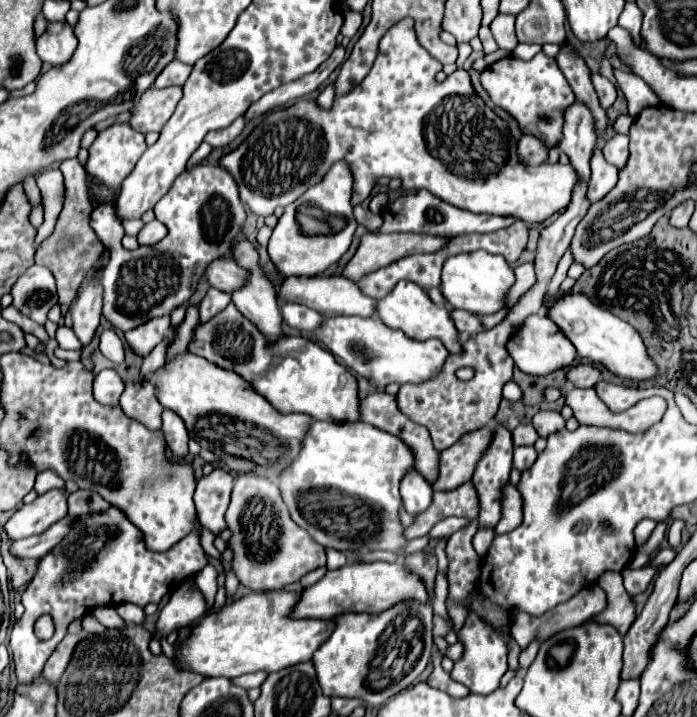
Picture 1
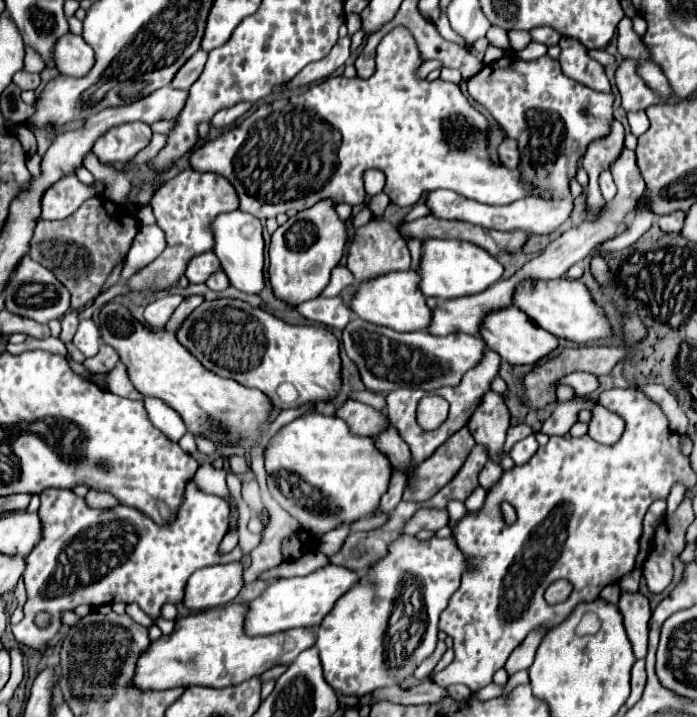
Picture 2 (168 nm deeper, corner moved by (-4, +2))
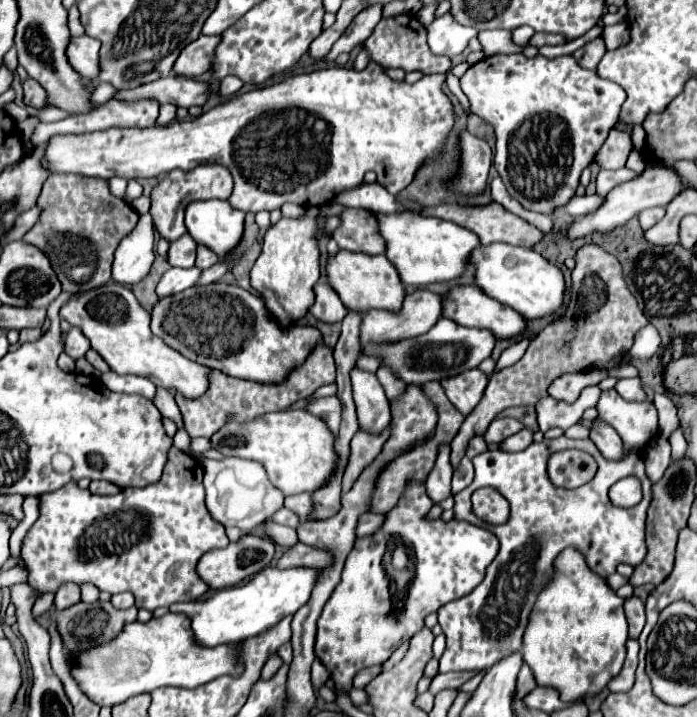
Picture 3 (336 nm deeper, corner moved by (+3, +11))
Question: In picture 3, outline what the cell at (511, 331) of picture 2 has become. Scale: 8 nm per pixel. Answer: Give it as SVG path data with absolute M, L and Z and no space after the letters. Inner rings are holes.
M466 285L466 287L454 287L446 297L444 297L444 317L450 317L452 321L464 325L464 327L474 327L474 329L488 329L492 335L500 339L512 339L520 337L526 333L528 323L524 317L520 317L514 309L498 303L496 299L488 297L478 285Z

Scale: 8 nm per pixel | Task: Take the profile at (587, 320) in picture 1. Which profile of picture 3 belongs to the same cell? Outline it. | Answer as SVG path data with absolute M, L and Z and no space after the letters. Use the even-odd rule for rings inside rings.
M488 245L472 253L472 267L476 273L478 287L484 287L492 299L512 307L526 319L542 319L552 313L558 313L564 305L566 281L560 267L548 263L540 253L526 247L512 245Z

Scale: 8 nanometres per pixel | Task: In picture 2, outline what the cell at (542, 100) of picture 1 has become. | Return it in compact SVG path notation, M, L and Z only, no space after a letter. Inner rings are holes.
M505 54L501 60L491 62L483 66L479 74L467 80L467 90L469 96L481 104L489 114L501 124L505 130L507 138L517 140L519 154L521 154L521 164L519 164L519 174L525 182L525 186L531 186L531 196L537 198L565 198L569 194L569 182L575 178L579 162L587 150L587 146L611 132L611 122L613 122L613 102L615 96L613 92L595 92L571 78L567 78L561 72L561 66L557 60L543 56L533 62L519 60L515 56Z

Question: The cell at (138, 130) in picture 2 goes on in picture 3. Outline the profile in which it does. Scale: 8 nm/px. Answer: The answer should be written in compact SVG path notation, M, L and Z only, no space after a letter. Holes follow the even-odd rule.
M108 101L104 105L100 105L98 109L90 111L88 115L76 115L76 117L68 117L62 121L54 121L54 123L40 123L36 127L36 131L32 133L32 137L28 139L28 143L32 147L44 145L48 141L48 137L54 137L58 133L66 133L66 135L82 135L82 133L92 133L92 131L104 131L110 127L118 127L118 129L126 129L126 127L138 127L138 129L146 129L152 127L154 121L158 117L158 103L156 101L134 101L134 103L126 103L126 101Z

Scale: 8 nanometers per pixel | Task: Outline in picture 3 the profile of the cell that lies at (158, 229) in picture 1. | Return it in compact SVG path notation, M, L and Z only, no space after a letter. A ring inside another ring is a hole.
M140 215L138 225L120 241L114 263L112 263L112 279L124 285L136 285L142 281L150 265L154 261L154 225L152 217Z

